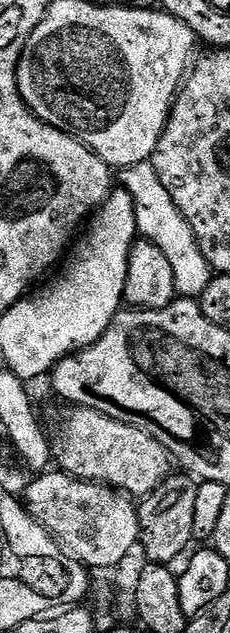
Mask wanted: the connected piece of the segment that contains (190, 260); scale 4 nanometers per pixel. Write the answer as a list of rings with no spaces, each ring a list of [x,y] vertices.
[[[150,162],[134,164],[122,169],[121,186],[133,198],[133,206],[137,214],[139,236],[153,242],[165,254],[165,259],[173,265],[173,282],[176,293],[183,298],[198,298],[209,286],[213,270],[205,262],[201,248],[197,246],[197,238],[193,238],[193,230],[189,222],[173,206],[173,198],[169,198],[169,190],[161,186],[161,178],[157,178],[157,170],[153,170]]]

